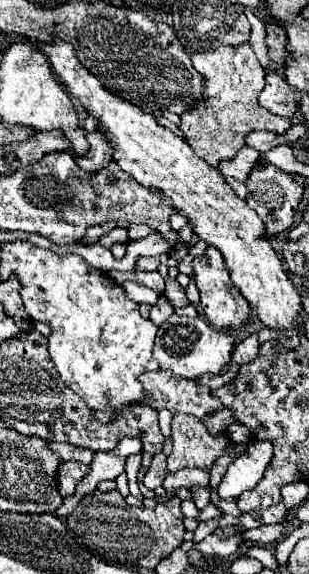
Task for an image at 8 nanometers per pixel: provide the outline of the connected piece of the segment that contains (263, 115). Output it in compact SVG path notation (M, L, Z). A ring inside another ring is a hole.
M250 43L242 45L220 45L216 49L192 55L192 63L198 73L206 77L204 101L182 115L180 129L186 141L196 151L198 157L208 161L208 165L218 167L222 159L234 159L244 147L244 137L254 129L266 129L276 133L286 133L292 123L286 117L276 117L268 109L258 105L258 95L264 87L264 69L258 63Z

